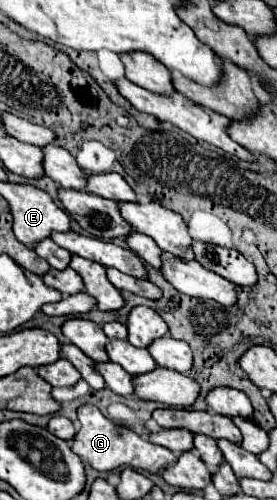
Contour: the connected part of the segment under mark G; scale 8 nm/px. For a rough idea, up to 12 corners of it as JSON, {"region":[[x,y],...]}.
{"region":[[95,405],[79,407],[71,449],[97,471],[161,473],[177,461]]}

